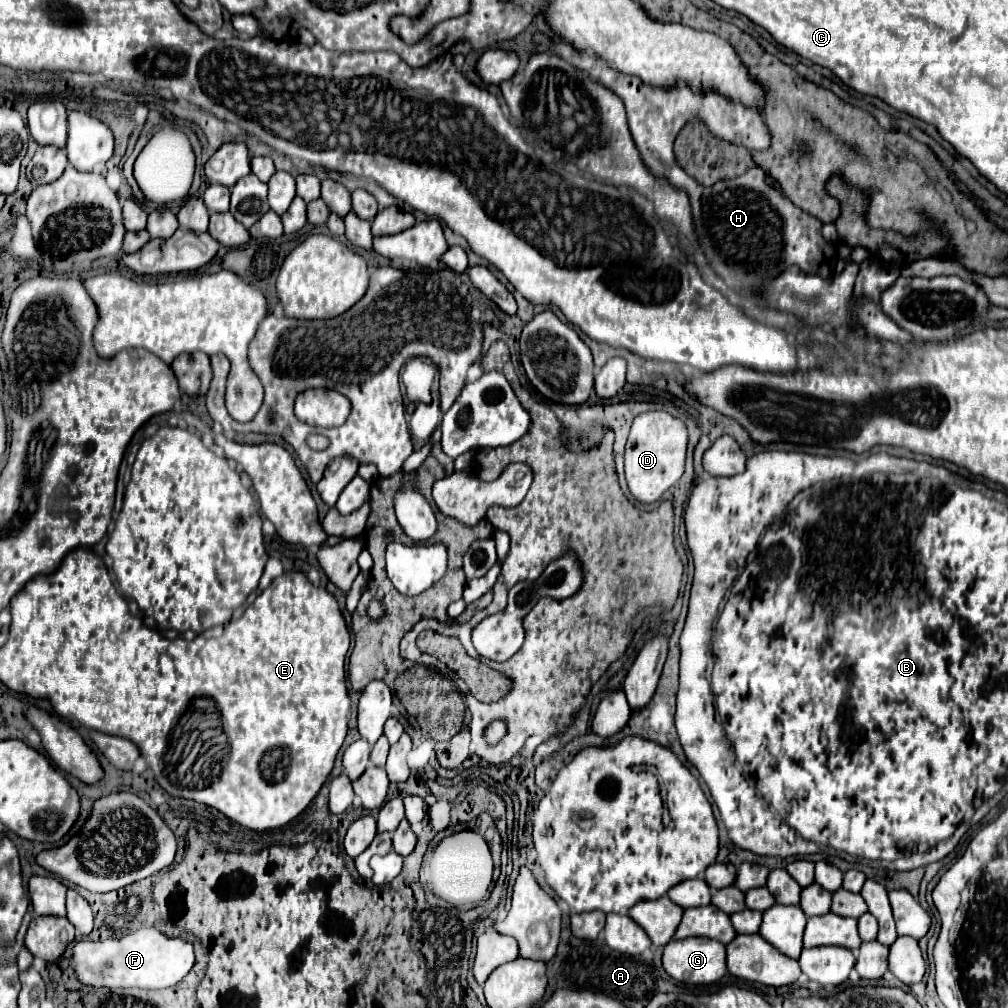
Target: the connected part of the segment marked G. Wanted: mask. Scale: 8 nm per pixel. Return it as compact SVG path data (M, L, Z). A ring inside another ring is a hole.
M710 938L670 940L662 952L662 966L678 982L712 984L726 974L726 948Z

